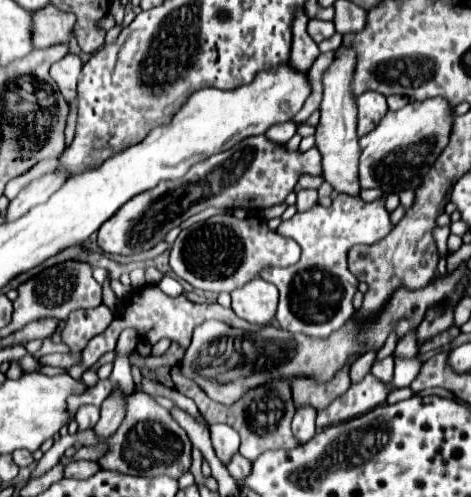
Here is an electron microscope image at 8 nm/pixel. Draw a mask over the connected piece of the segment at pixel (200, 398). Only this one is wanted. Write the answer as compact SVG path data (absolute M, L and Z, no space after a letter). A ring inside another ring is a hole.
M180 364L172 366L170 374L172 374L172 380L176 384L176 390L186 394L188 398L192 398L196 402L198 410L206 416L208 424L222 422L222 424L232 426L240 434L240 440L242 440L240 452L248 460L256 460L266 450L276 450L276 448L288 450L288 448L298 446L298 440L290 430L290 422L292 422L296 410L294 410L294 400L292 400L292 390L290 390L290 380L288 378L278 378L278 382L274 382L274 386L272 386L272 382L268 382L268 384L250 388L240 400L226 406L226 404L220 404L220 402L212 400L194 380L186 378L180 370Z

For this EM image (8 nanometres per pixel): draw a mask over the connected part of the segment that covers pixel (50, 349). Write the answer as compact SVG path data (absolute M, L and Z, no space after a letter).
M52 335L43 340L42 348L34 353L32 356L39 360L42 356L50 353L69 353L70 350L67 350L66 345L52 345Z

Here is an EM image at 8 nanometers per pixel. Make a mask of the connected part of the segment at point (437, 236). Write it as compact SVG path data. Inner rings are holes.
M436 226L432 236L436 240L436 246L438 246L438 256L444 258L444 254L448 254L448 248L446 248L446 240L448 240L448 234L450 234L450 228L448 226Z

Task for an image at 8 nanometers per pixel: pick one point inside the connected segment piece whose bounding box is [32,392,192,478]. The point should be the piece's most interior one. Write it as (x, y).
(148, 443)

